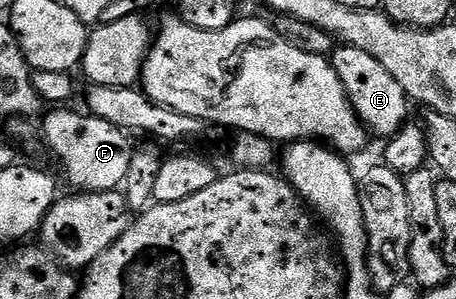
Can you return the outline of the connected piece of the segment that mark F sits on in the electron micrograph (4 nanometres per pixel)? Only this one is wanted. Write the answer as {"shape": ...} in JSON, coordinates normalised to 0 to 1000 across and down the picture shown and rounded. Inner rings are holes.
{"shape":[[[118,358],[107,368],[90,395],[88,415],[92,415],[92,431],[88,418],[88,445],[92,455],[92,445],[96,455],[101,455],[101,485],[105,495],[112,498],[114,508],[121,512],[123,522],[127,522],[127,538],[132,548],[138,552],[140,562],[145,562],[145,605],[149,615],[156,619],[156,635],[162,639],[178,639],[180,645],[237,645],[250,635],[257,635],[261,622],[274,609],[276,589],[281,585],[281,559],[289,545],[289,518],[296,505],[296,488],[292,482],[285,485],[285,472],[274,441],[270,435],[259,431],[254,421],[248,421],[246,411],[230,408],[228,398],[219,398],[215,391],[200,388],[195,375],[178,371],[180,378],[169,378],[167,368],[154,365],[162,358]]]}

